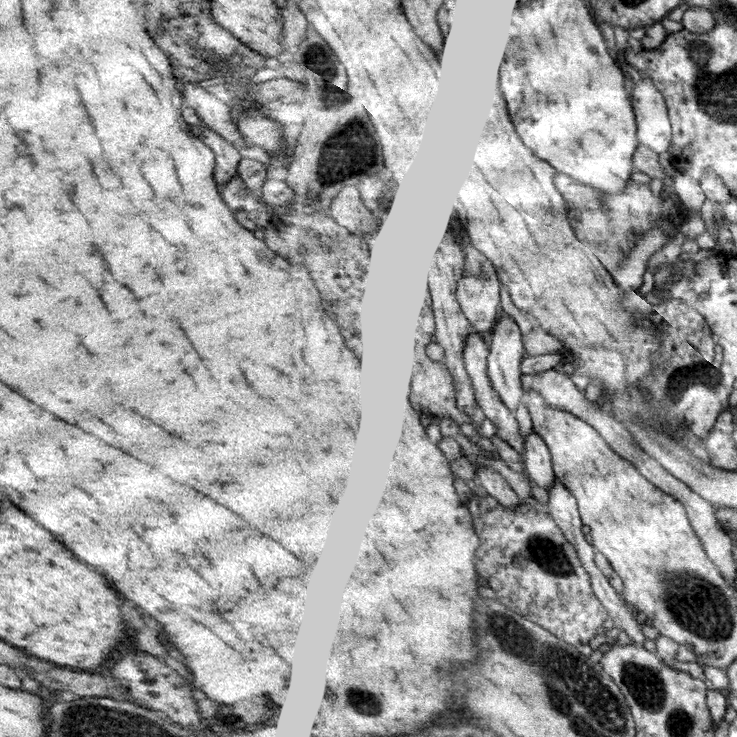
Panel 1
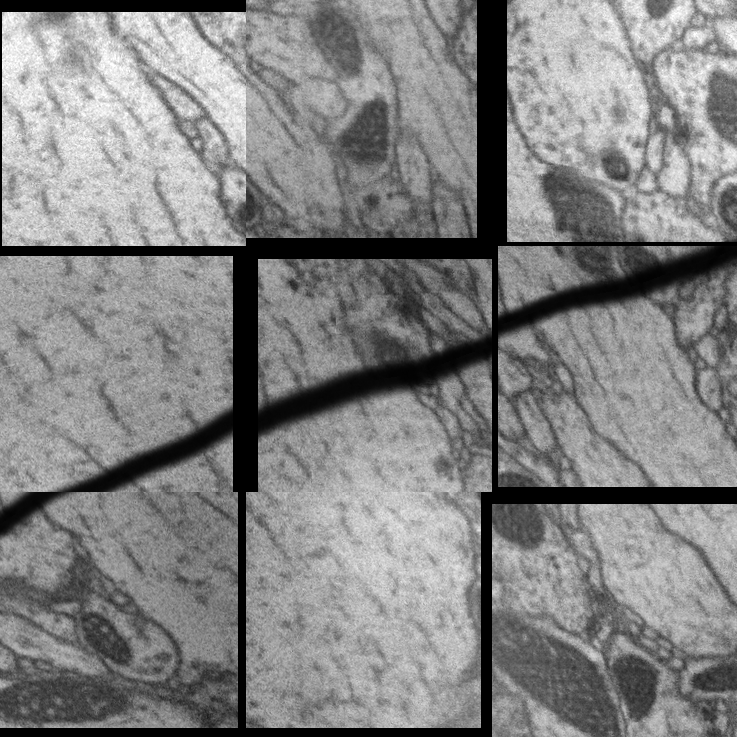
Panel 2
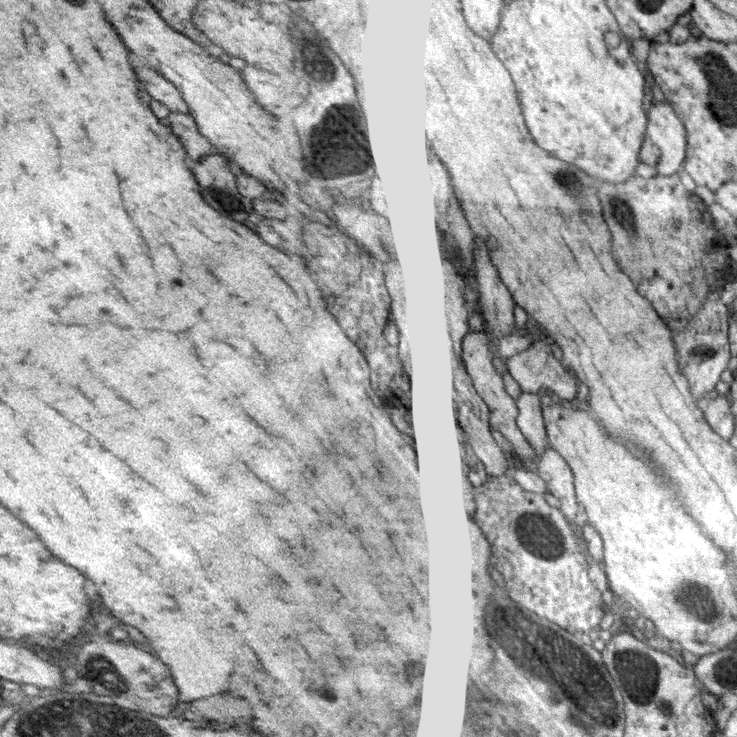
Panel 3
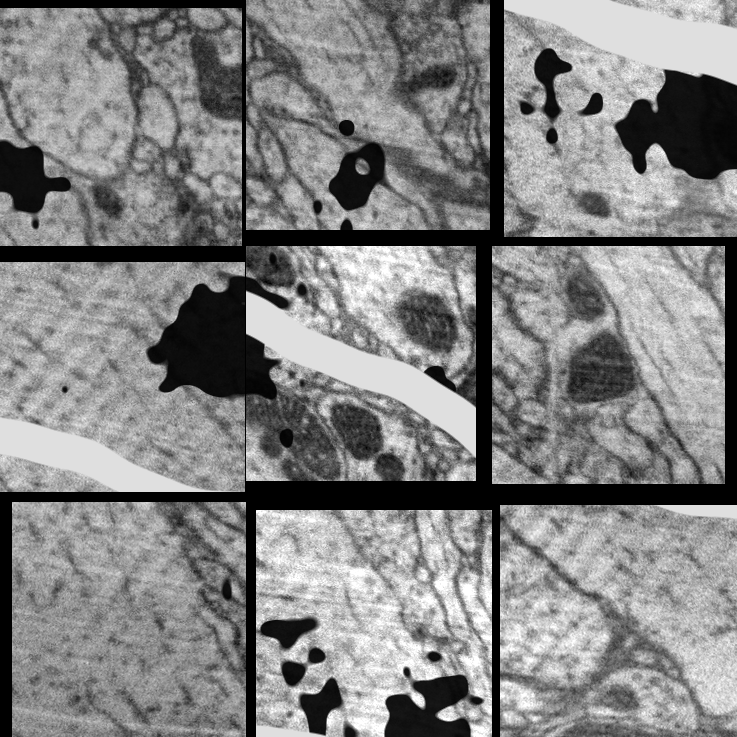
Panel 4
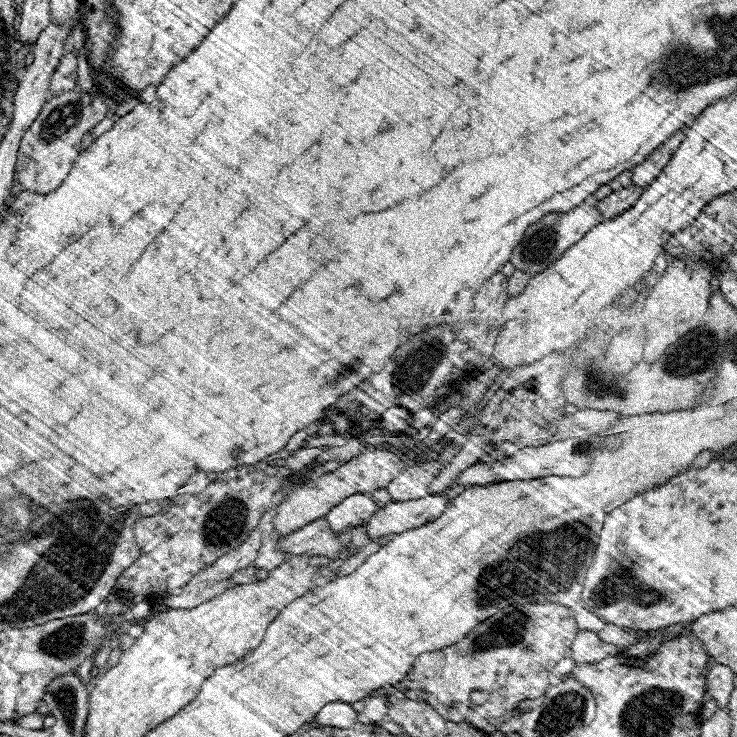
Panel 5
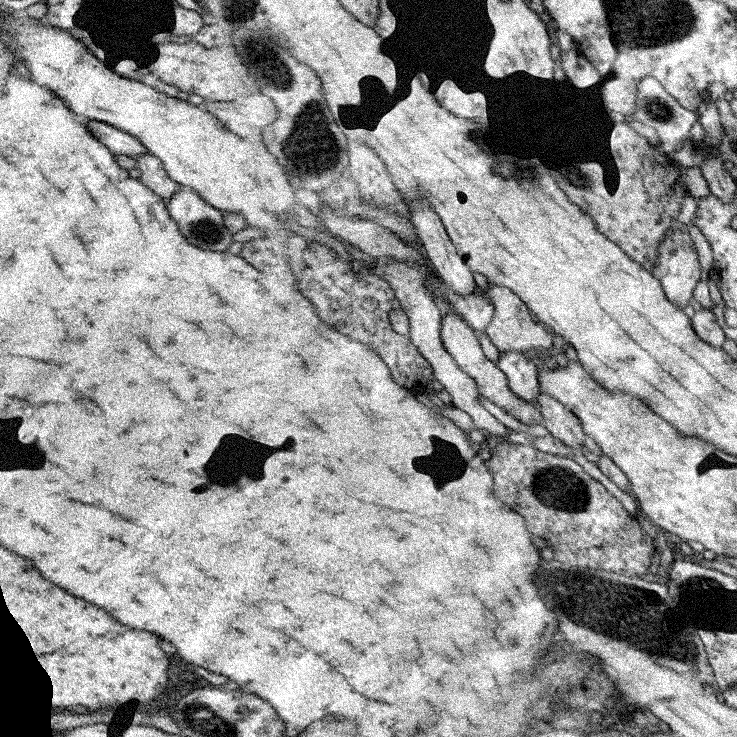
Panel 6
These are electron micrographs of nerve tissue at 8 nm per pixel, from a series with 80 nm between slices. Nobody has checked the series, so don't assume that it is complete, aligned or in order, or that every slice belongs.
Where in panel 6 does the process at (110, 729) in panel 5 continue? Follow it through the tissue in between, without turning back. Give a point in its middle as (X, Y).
(684, 485)

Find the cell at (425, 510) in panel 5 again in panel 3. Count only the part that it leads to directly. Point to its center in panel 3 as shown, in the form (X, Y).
(536, 368)

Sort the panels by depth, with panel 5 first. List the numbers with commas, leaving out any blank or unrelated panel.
5, 2, 6, 3, 4, 1

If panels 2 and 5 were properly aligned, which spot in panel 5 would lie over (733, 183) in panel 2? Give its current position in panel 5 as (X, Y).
(587, 706)

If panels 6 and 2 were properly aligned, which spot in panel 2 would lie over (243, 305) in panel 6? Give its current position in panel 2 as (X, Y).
(287, 317)

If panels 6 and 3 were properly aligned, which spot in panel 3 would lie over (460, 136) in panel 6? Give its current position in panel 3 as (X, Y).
(539, 166)

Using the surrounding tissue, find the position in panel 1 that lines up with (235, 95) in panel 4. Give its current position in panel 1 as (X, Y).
(731, 100)

